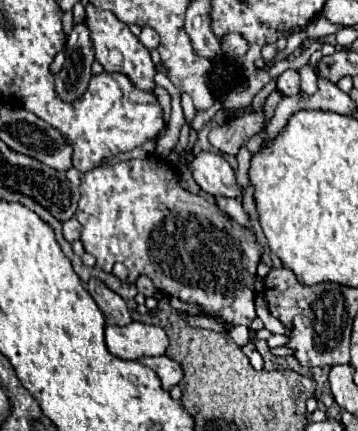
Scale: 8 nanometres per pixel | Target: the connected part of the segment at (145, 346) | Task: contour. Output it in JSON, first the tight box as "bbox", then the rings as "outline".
{"bbox":[106,322,168,360],"outline":[[[130,322],[128,326],[106,326],[106,346],[122,360],[162,356],[168,345],[166,332],[154,324]]]}

